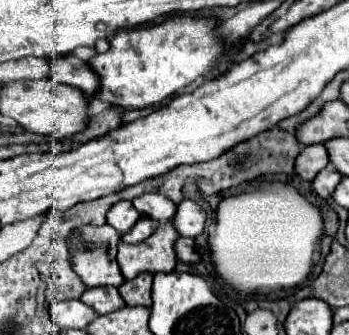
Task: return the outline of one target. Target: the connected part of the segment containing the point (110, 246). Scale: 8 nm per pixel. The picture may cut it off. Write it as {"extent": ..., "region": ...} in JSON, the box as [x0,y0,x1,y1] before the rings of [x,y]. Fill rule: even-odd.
{"extent":[70,225,124,289],"region":[[[86,225],[76,233],[74,243],[70,243],[72,265],[88,289],[92,289],[92,287],[118,287],[120,283],[124,283],[124,277],[122,277],[118,263],[116,263],[118,241],[120,241],[120,233],[116,229],[112,229],[110,225],[102,225],[102,227]]]}

